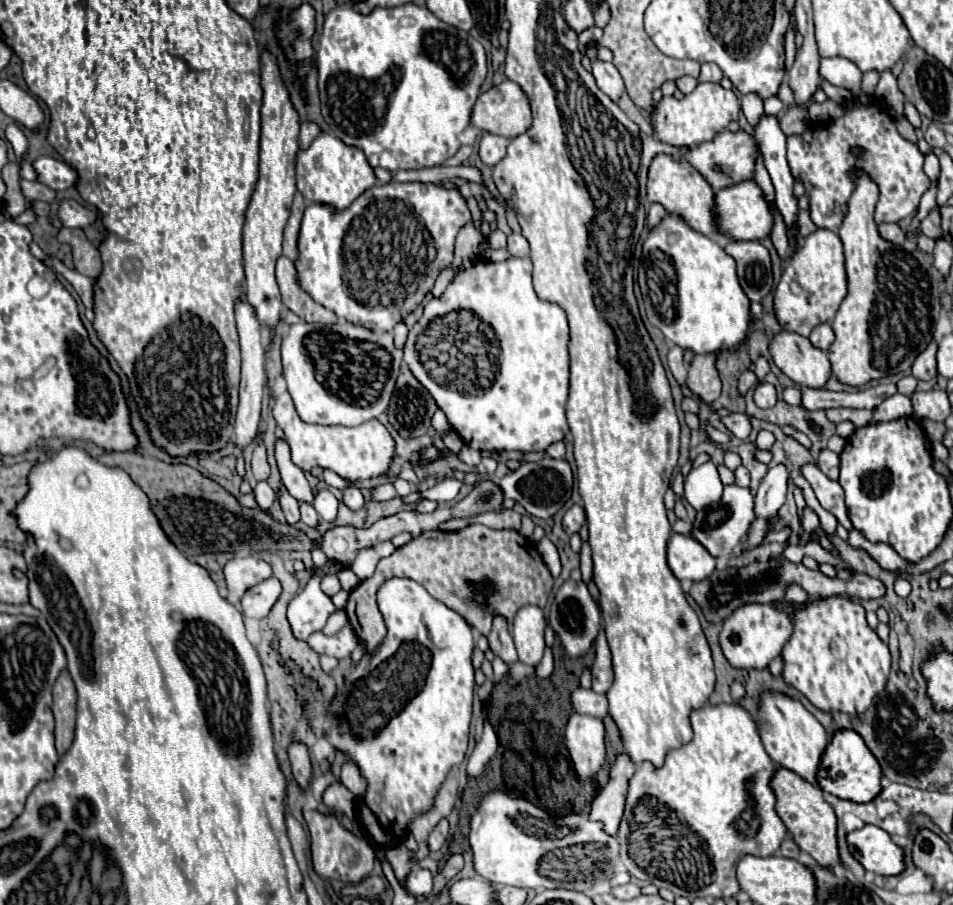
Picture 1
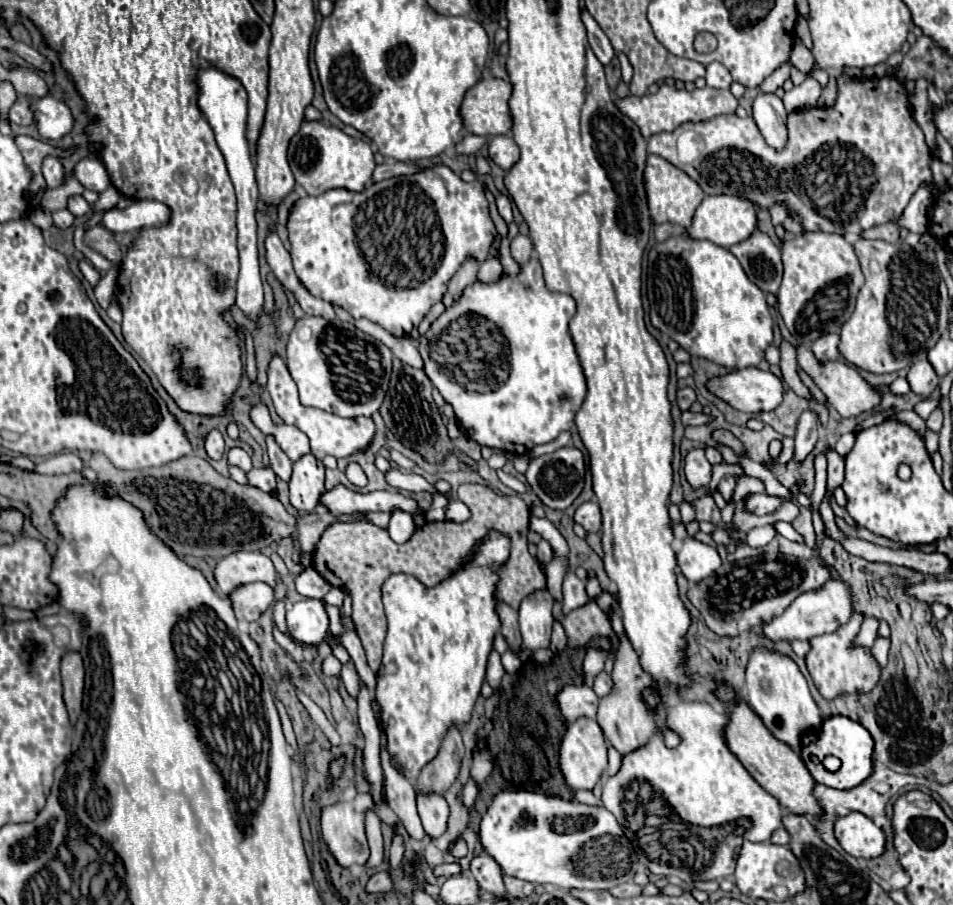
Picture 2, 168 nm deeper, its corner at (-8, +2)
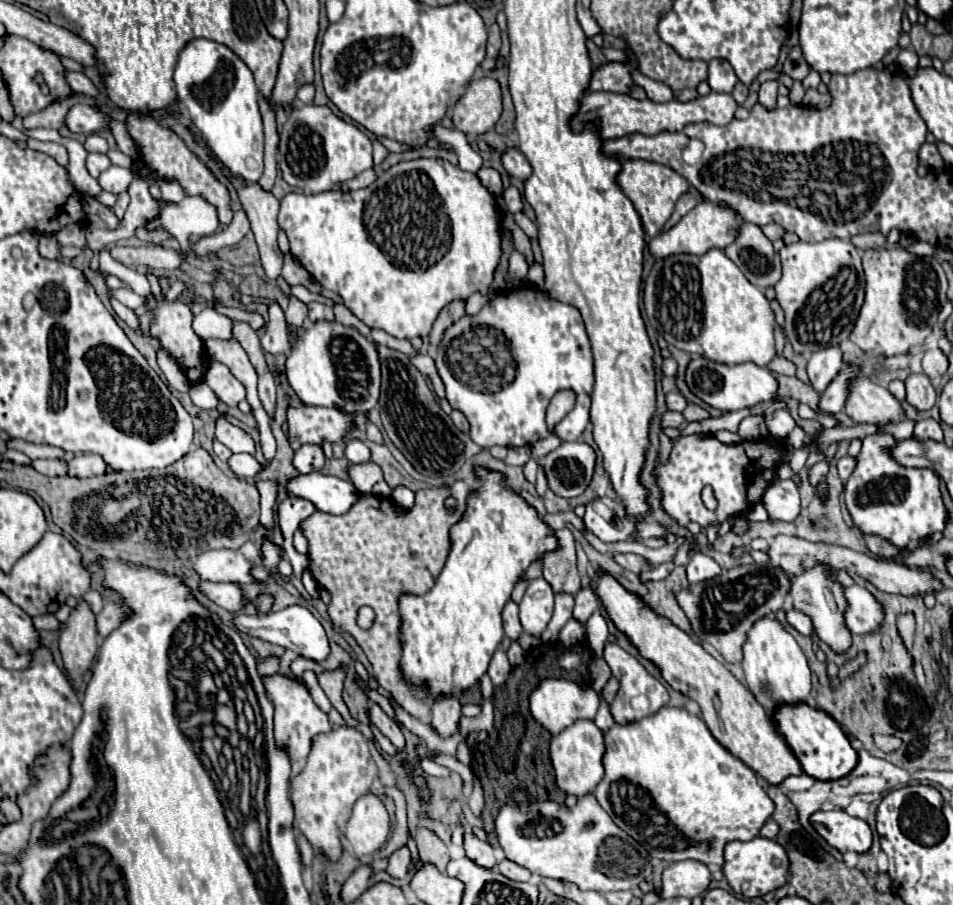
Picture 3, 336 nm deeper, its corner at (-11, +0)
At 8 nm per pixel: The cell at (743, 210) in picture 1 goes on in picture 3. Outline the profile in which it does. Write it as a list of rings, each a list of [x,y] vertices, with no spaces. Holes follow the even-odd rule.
[[[704,200],[696,208],[692,208],[676,226],[672,226],[670,230],[664,230],[656,238],[652,238],[648,242],[648,250],[650,250],[650,254],[654,258],[668,258],[672,254],[696,254],[696,256],[702,256],[712,248],[722,250],[728,244],[732,244],[736,234],[738,234],[738,226],[740,226],[740,220],[736,218],[734,210]]]

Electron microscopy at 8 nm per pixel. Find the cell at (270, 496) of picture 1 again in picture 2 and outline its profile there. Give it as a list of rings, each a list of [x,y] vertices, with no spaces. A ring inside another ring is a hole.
[[[253,468],[247,474],[247,480],[249,480],[251,486],[255,486],[255,488],[267,492],[267,494],[271,494],[275,490],[275,472],[271,468],[261,468],[261,470]]]

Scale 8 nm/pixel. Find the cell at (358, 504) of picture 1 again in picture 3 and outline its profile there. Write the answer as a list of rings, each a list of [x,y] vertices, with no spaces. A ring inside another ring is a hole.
[[[348,440],[346,444],[346,458],[348,462],[354,462],[354,464],[360,464],[360,462],[368,462],[370,460],[370,450],[364,442],[360,440]]]

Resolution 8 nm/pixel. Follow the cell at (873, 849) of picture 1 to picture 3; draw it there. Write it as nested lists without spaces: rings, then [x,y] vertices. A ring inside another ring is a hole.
[[[818,810],[810,816],[810,824],[830,846],[834,846],[840,852],[852,850],[862,854],[872,844],[870,826],[860,818],[846,814],[844,810]]]

